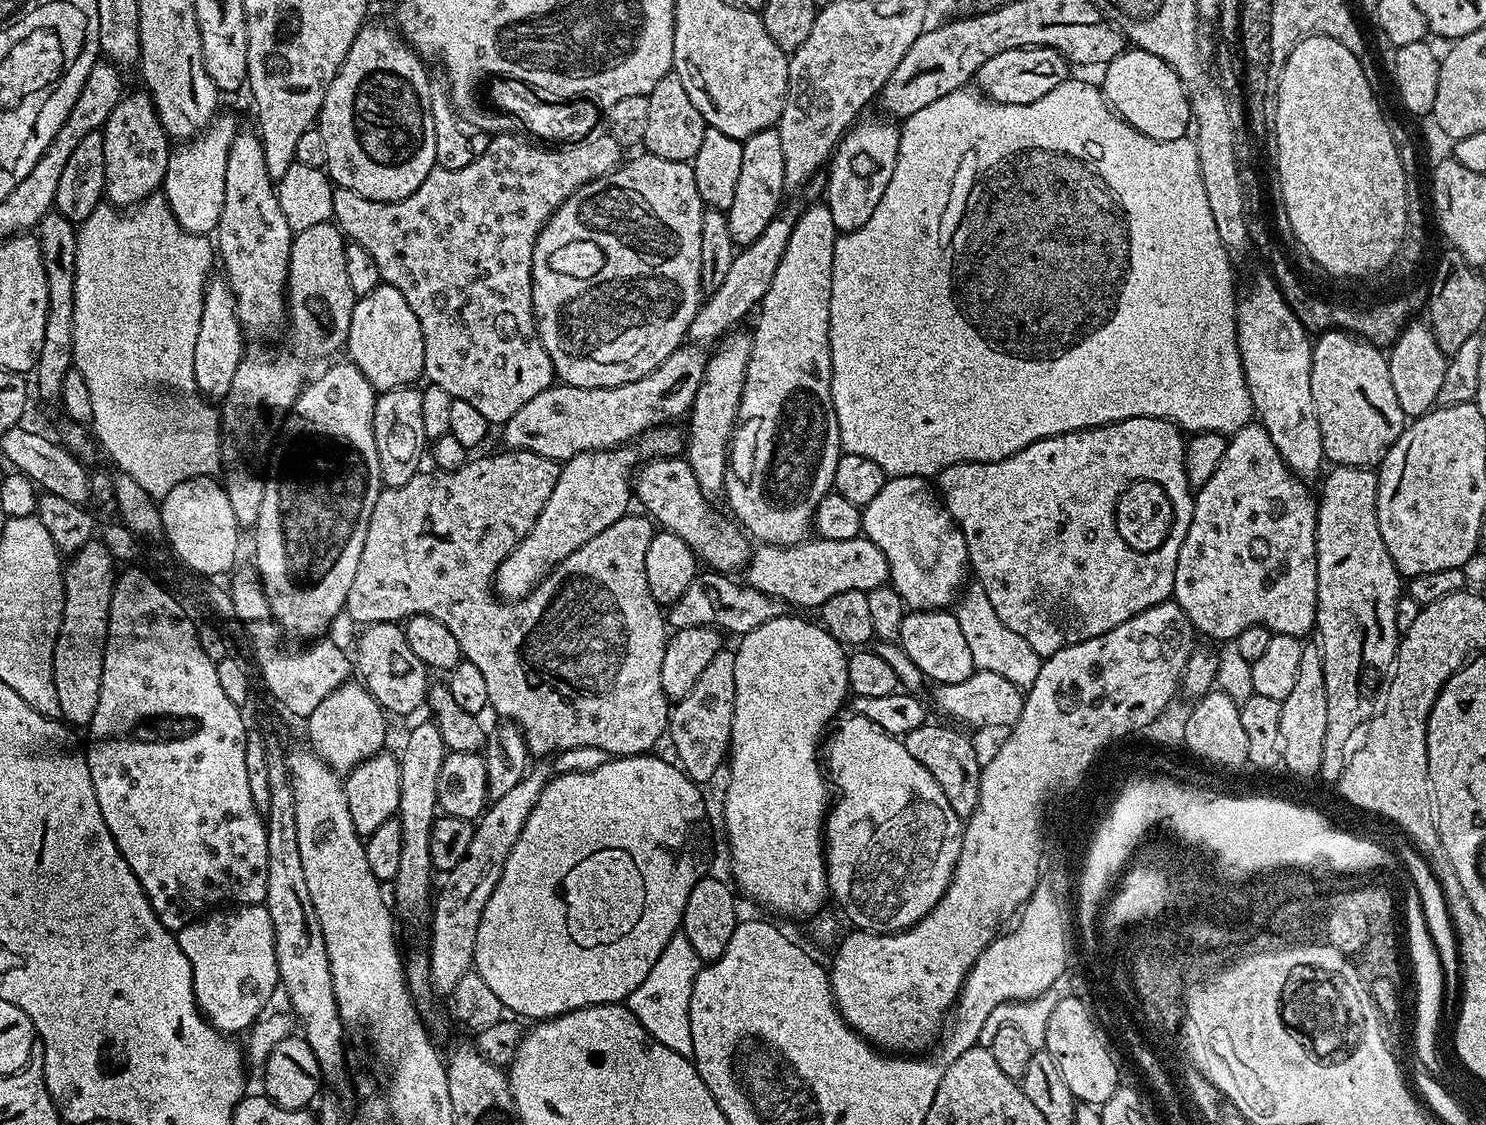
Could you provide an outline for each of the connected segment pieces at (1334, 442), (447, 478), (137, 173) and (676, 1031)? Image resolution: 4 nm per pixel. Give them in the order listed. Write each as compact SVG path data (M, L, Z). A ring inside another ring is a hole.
M1321 332L1312 345L1310 386L1314 390L1314 410L1318 410L1318 430L1322 430L1325 461L1333 460L1333 465L1355 468L1375 469L1379 466L1406 427L1404 411L1398 406L1398 397L1390 383L1387 355L1351 332Z
M499 450L493 456L480 456L469 459L468 463L461 466L453 472L442 472L439 470L421 470L416 473L414 478L410 478L410 482L406 482L406 486L398 486L397 488L384 488L378 494L378 502L374 502L374 510L370 513L370 526L366 526L366 542L362 542L362 558L358 558L358 570L354 574L354 583L350 585L350 594L346 594L346 602L344 603L344 611L350 614L350 618L358 626L367 626L369 624L391 624L393 622L403 622L410 616L429 616L430 618L438 618L438 622L442 622L442 626L446 626L446 630L450 630L450 634L454 634L454 638L458 638L458 646L463 659L474 662L474 666L478 666L486 681L486 687L490 698L488 699L488 708L496 711L500 718L505 721L517 724L520 733L526 738L526 746L529 753L536 758L548 758L546 756L559 754L577 748L578 746L594 746L600 748L609 757L617 756L642 756L653 751L652 748L661 739L665 739L668 730L668 718L670 715L670 701L668 696L662 690L662 654L666 654L666 642L670 635L669 625L666 623L665 613L662 611L661 605L656 603L656 599L650 594L650 586L646 582L646 550L650 550L650 542L654 535L654 524L647 515L629 514L623 516L618 522L614 522L614 526L610 526L606 530L602 530L602 534L598 534L594 538L590 538L590 542L586 542L586 546L582 546L578 550L574 550L574 554L570 554L570 558L566 558L563 562L553 568L552 573L533 588L529 596L522 600L514 600L505 602L494 595L494 581L498 566L507 558L512 551L516 549L516 545L522 542L522 538L526 538L528 531L534 526L534 522L538 518L538 514L542 514L542 506L546 506L546 498L550 498L550 494L554 490L554 482L558 482L558 474L560 473L560 464L557 461L546 458L542 454L534 454L533 452L518 452L515 450Z
M139 91L120 99L118 106L114 106L114 114L106 118L102 129L102 154L106 154L104 196L107 203L121 210L144 203L147 196L153 195L163 185L168 169L169 134L162 126L151 96L147 91Z
M677 934L666 942L666 950L658 954L658 962L646 974L642 986L628 995L626 1007L632 1011L634 1018L662 1046L670 1046L678 1054L686 1057L692 1055L690 1038L690 994L694 994L694 978L698 978L702 967L700 955L690 946L690 938Z

